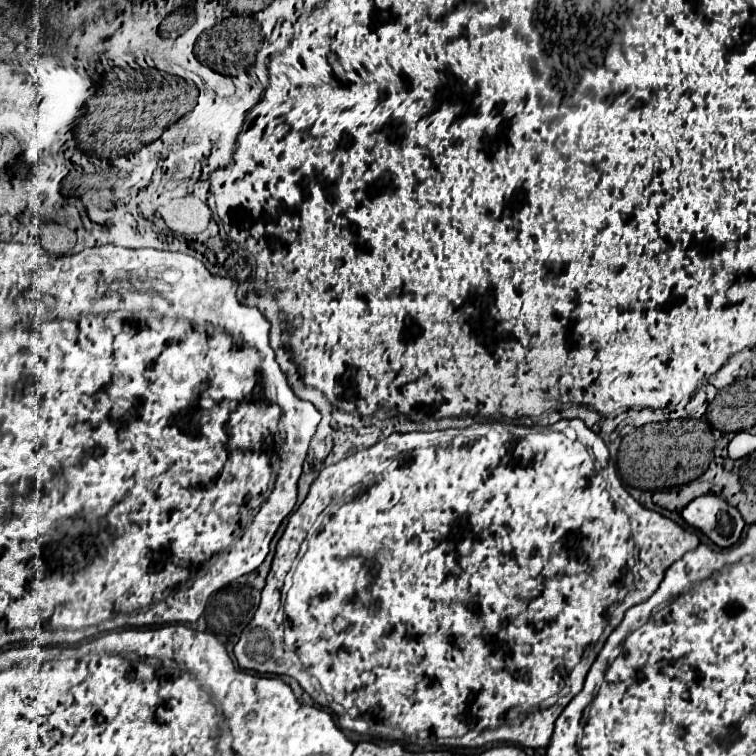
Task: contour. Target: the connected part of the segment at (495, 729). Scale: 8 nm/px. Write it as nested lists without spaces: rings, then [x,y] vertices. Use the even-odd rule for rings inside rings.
[[[562,419],[554,425],[546,426],[549,429],[543,427],[545,426],[525,427],[508,421],[493,421],[474,423],[461,430],[392,433],[383,442],[379,441],[369,449],[357,451],[355,455],[349,455],[333,465],[323,467],[317,479],[311,483],[305,501],[289,517],[289,523],[277,543],[277,553],[273,557],[265,589],[261,593],[261,603],[251,623],[241,631],[239,641],[235,645],[235,657],[239,667],[253,669],[259,673],[277,673],[295,677],[301,688],[314,699],[315,706],[312,707],[327,711],[333,721],[336,719],[335,715],[339,716],[339,726],[343,730],[381,736],[392,741],[400,741],[402,737],[413,737],[413,735],[421,739],[423,733],[423,741],[441,739],[441,743],[435,745],[469,747],[469,749],[479,749],[493,743],[513,743],[513,741],[521,747],[531,747],[531,749],[547,747],[559,711],[563,711],[571,699],[583,689],[583,679],[591,663],[595,661],[595,655],[601,651],[603,643],[611,635],[611,631],[621,623],[627,609],[649,599],[657,591],[665,571],[675,561],[679,561],[685,553],[699,547],[699,537],[695,533],[689,533],[675,521],[663,517],[661,513],[645,508],[634,499],[622,485],[607,445],[581,419],[573,421]],[[296,560],[298,563],[293,571],[293,585],[287,591],[285,603],[281,603],[281,589],[285,576]],[[593,643],[595,643],[593,651],[587,657],[583,657],[587,647]]]

